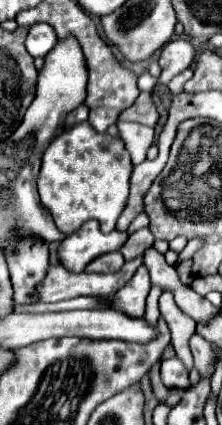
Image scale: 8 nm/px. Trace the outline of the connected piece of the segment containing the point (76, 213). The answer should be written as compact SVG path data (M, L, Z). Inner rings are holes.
M88 121L76 123L60 133L44 151L38 175L40 201L52 213L56 227L66 235L78 231L82 223L90 219L100 221L102 231L108 233L116 227L116 219L126 205L130 173L130 153L120 137L98 133Z

